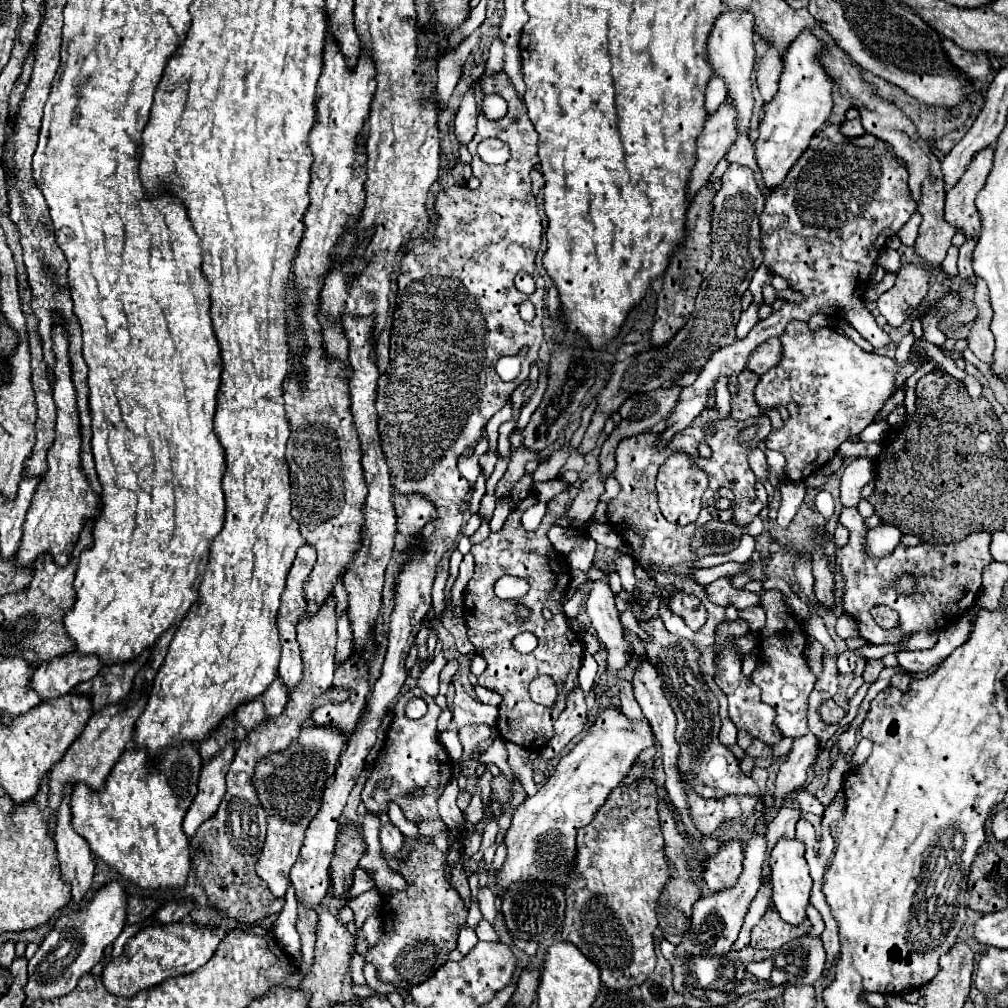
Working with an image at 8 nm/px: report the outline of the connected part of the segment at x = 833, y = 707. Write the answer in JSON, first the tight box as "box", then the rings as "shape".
{"box":[818,698,844,724],"shape":[[[830,698],[830,700],[824,700],[818,708],[818,714],[822,718],[824,724],[838,724],[842,718],[844,718],[844,710]]]}

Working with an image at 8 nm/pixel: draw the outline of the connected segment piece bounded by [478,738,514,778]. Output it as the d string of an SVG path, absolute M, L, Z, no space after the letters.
M496 738L494 744L492 744L486 752L482 752L478 760L480 760L480 762L492 762L492 764L496 764L496 766L502 770L502 774L504 774L506 778L514 778L512 768L510 768L510 764L508 764L506 746L504 746L504 742L502 742L500 738Z

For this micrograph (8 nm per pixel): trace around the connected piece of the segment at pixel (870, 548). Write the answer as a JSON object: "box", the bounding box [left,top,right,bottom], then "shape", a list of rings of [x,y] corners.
{"box":[864,524,900,558],"shape":[[[880,524],[878,528],[872,528],[868,530],[866,534],[866,542],[864,542],[864,548],[866,548],[866,556],[868,558],[884,558],[888,554],[894,552],[894,548],[898,546],[900,542],[900,532],[898,528],[890,528],[890,524]]]}

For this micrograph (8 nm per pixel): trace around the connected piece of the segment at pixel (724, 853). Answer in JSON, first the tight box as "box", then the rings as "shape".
{"box":[704,838,742,892],"shape":[[[738,838],[724,842],[720,852],[708,860],[704,880],[710,892],[720,892],[726,888],[732,888],[738,882],[738,876],[742,872],[742,844]]]}

